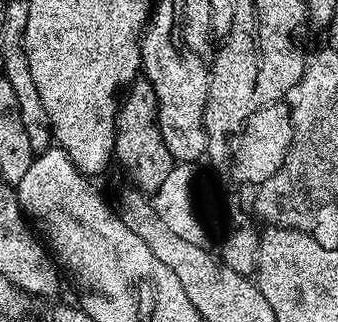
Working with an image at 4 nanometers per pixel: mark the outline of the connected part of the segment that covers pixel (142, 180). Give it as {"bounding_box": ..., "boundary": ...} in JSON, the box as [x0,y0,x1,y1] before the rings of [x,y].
{"bounding_box":[113,75,175,194],"boundary":[[[143,75],[138,76],[124,90],[117,106],[115,119],[115,143],[113,152],[116,160],[121,160],[123,168],[129,172],[129,177],[136,188],[146,194],[156,194],[158,187],[167,179],[175,164],[171,151],[167,151],[167,143],[163,143],[163,131],[159,131],[157,122],[157,100],[155,87]]]}

